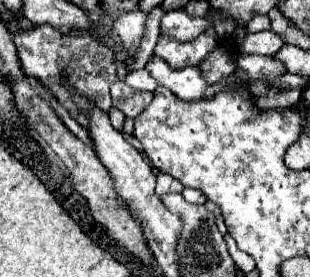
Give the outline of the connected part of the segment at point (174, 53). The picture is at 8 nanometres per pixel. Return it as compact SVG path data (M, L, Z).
M206 30L196 42L190 42L188 46L184 46L184 44L168 46L168 42L170 42L170 38L160 38L154 54L160 56L164 62L168 62L168 66L174 70L180 70L186 66L200 66L202 60L212 50L218 48L216 34L212 34L212 30Z

